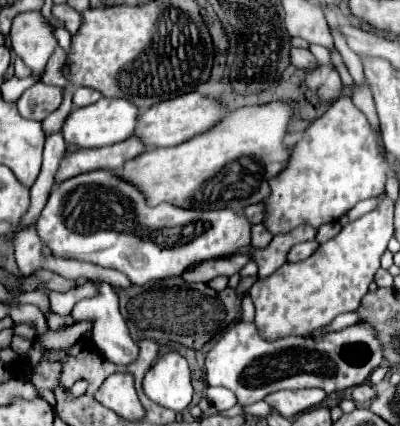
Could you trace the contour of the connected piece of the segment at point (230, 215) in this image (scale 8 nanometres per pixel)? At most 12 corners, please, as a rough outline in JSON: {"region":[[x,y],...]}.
{"region":[[116,171],[54,185],[54,257],[134,285],[252,245],[236,209],[150,207]]}

